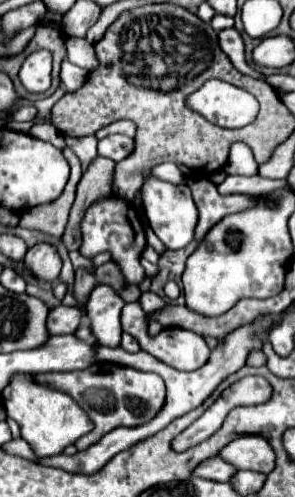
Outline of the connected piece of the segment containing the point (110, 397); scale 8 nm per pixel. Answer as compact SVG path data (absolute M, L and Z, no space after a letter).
M95 362L91 364L91 368L73 370L73 372L37 374L33 380L37 384L67 392L93 420L95 424L93 432L89 432L87 436L81 436L75 442L77 450L85 450L87 446L95 444L101 436L105 436L109 430L117 426L139 426L151 420L165 402L165 382L159 374L135 370L135 368L113 364L113 362Z

